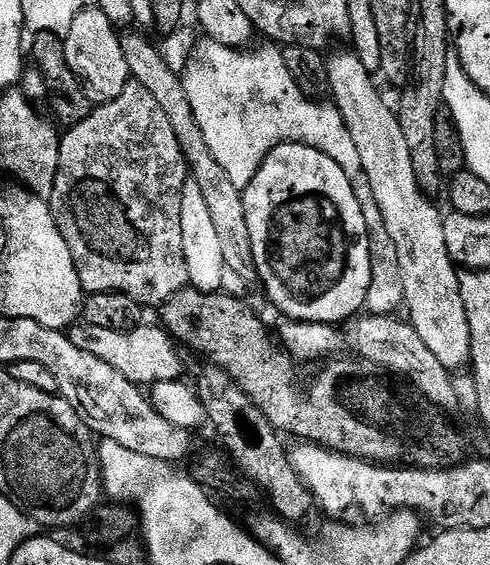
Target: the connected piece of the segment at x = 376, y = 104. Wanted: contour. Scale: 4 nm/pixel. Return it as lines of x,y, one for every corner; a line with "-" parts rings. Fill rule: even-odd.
354,49
339,50
332,58
326,59
325,80
331,85
330,101
339,110
345,120
345,128
349,128
349,136
353,136
353,144
357,147
359,169
369,176
369,184
373,187
373,196
377,200
377,208
381,208
381,217
385,220
385,228
389,228
389,236
393,236
393,244
397,244
397,257
401,260
401,280
405,280
405,314
417,336
425,340
425,348
441,360
444,368
459,372
471,361
471,337
469,336
469,316
465,312
465,304
461,300
459,280
460,271
449,256
449,248
445,248
444,215
434,206
432,199
424,194
413,176
413,160
409,157
409,147
405,145
405,136
401,132
399,115
394,109
387,107
385,99
379,95
375,87
372,71
361,64

